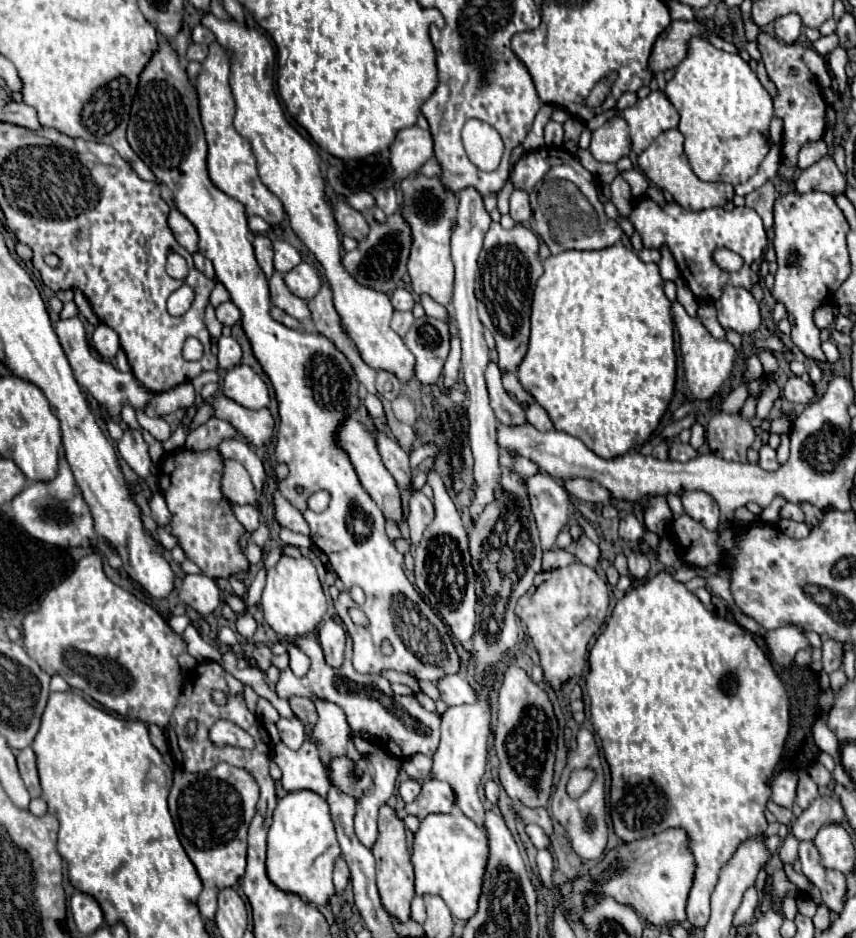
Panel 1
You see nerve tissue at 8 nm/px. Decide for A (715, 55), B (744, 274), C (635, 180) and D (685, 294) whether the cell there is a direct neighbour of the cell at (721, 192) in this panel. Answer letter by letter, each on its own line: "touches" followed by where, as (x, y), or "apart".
A: touches (691, 165)
B: touches (696, 210)
C: touches (645, 176)
D: apart

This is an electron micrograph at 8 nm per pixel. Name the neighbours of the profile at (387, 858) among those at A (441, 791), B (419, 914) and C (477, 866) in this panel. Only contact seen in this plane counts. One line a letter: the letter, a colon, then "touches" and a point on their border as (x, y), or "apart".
A: touches (397, 816)
B: touches (410, 906)
C: touches (412, 867)

